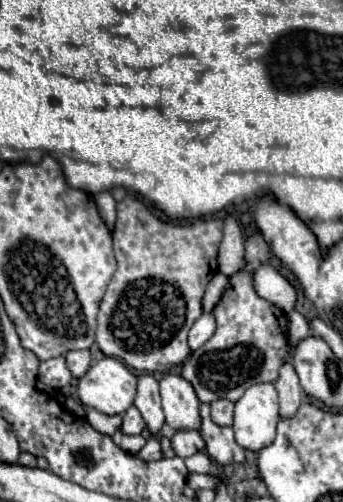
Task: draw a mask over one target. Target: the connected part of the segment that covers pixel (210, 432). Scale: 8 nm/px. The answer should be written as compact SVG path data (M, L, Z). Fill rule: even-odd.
M202 404L200 406L200 428L198 432L202 434L206 442L206 452L212 460L218 464L232 464L232 462L244 462L244 450L238 446L234 440L234 430L230 426L218 426L210 418L210 406Z

